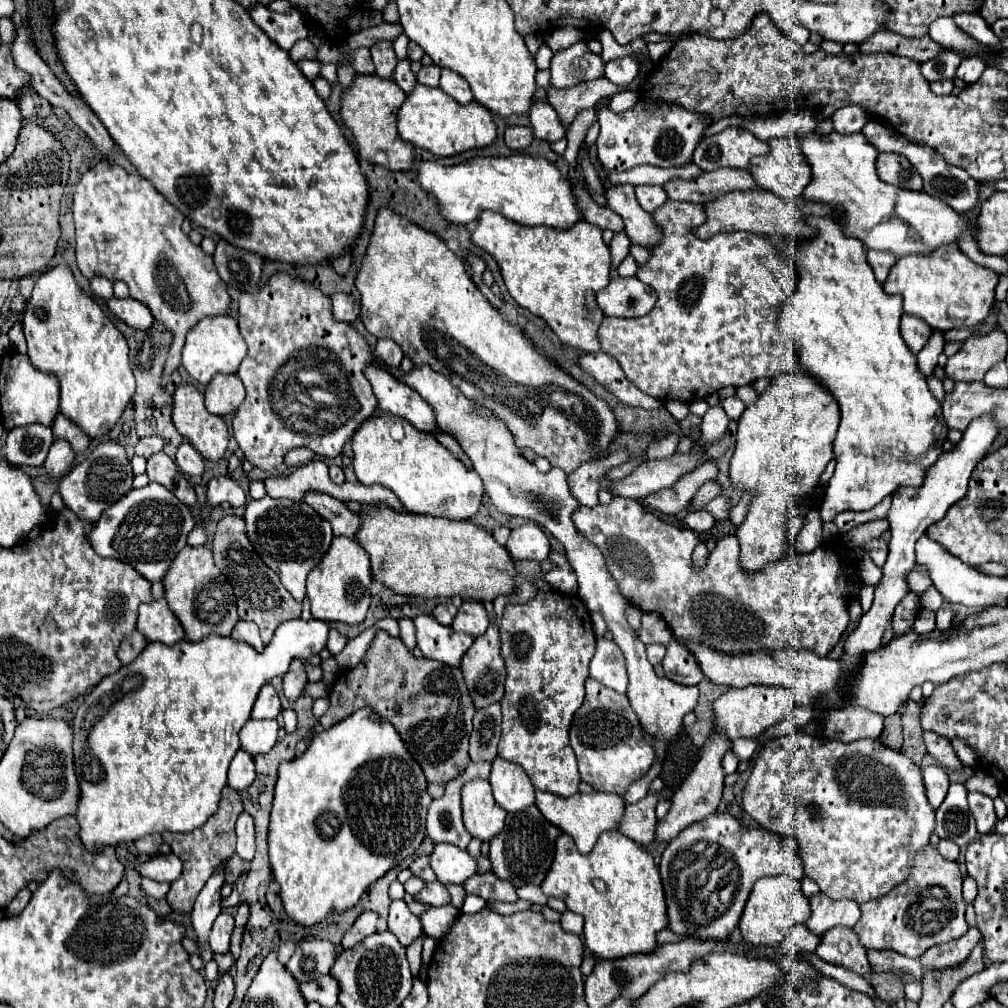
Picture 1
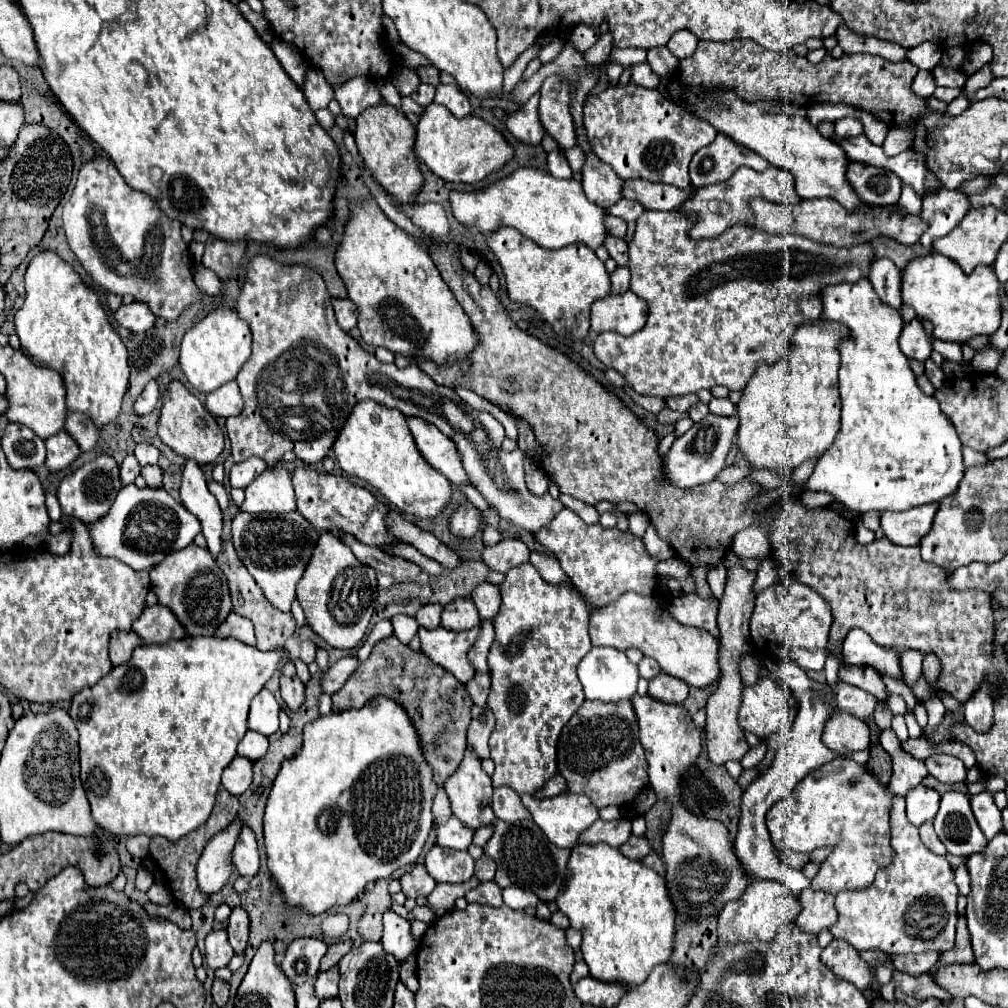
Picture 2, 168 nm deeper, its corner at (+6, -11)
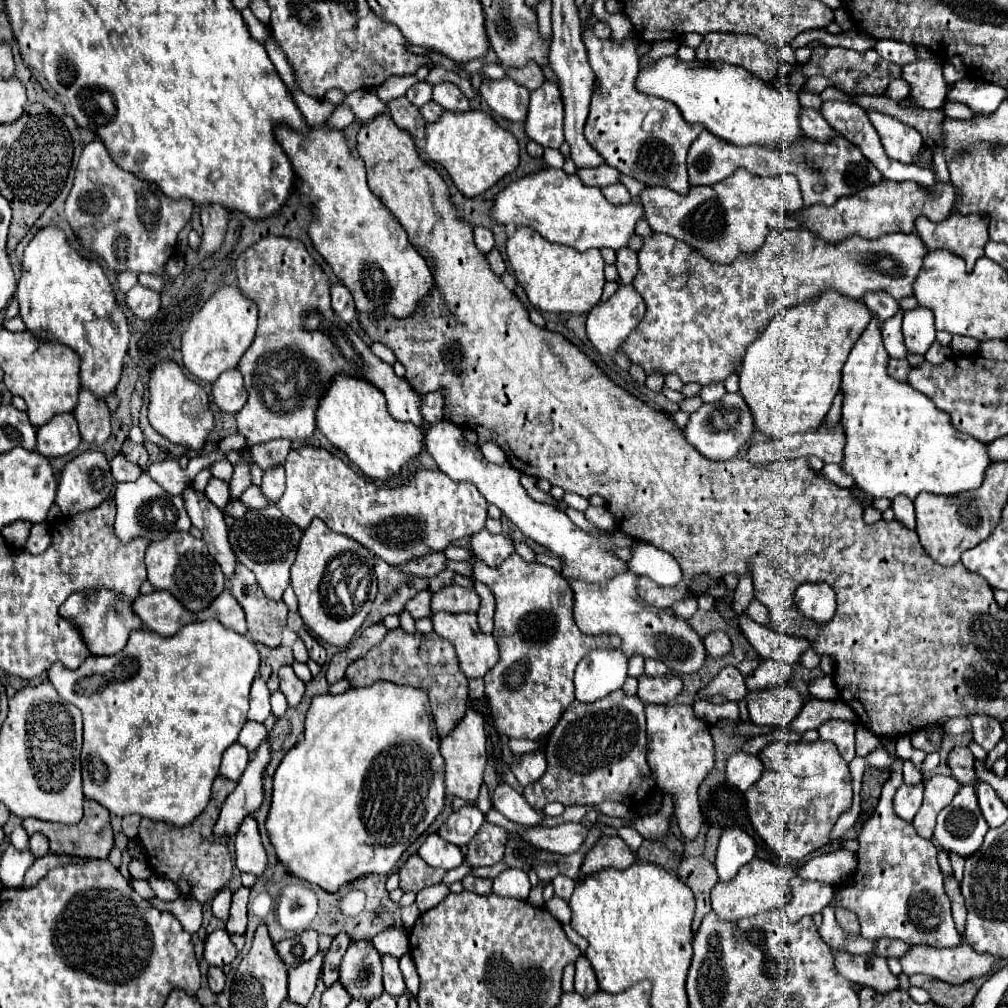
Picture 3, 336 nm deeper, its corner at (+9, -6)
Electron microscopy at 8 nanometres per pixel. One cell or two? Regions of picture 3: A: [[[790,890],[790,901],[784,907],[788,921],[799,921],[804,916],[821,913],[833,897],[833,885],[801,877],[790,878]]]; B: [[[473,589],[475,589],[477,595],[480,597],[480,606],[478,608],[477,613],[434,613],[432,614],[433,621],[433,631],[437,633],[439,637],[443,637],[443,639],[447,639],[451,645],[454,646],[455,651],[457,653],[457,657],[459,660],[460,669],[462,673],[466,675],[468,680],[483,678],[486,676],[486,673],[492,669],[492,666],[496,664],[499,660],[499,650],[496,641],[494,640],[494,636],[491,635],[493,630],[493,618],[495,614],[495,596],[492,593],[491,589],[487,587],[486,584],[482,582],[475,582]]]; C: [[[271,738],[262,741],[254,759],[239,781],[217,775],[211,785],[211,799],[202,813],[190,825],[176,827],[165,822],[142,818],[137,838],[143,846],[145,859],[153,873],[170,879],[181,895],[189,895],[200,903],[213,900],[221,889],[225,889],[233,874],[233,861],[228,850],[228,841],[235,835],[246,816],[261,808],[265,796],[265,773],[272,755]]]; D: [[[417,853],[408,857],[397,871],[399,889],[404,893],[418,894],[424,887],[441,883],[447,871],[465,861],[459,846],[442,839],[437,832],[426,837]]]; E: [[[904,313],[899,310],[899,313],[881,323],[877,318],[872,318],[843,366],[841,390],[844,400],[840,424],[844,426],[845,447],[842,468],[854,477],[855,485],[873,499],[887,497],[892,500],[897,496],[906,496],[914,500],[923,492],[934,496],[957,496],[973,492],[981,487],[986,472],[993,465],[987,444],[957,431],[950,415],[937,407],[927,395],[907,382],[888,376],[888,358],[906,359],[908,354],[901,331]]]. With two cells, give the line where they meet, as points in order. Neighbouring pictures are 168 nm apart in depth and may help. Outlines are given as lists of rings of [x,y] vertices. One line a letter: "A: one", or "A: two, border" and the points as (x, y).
A: one
B: two, border (476, 613), (480, 629), (490, 634)
C: two, border (237, 782), (236, 786), (223, 801), (212, 831), (218, 839), (227, 839)
D: two, border (418, 854), (431, 866), (441, 867), (446, 871)
E: two, border (880, 323), (881, 340), (889, 356)

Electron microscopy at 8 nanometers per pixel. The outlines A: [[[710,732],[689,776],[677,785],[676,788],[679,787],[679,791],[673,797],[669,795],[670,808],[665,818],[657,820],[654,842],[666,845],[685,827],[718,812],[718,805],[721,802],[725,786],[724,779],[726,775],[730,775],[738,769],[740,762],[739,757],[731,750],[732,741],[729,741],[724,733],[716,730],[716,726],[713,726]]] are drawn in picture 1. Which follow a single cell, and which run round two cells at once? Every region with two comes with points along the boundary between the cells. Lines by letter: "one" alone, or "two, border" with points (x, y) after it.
A: two, border (730, 750), (721, 760), (721, 766), (726, 774)

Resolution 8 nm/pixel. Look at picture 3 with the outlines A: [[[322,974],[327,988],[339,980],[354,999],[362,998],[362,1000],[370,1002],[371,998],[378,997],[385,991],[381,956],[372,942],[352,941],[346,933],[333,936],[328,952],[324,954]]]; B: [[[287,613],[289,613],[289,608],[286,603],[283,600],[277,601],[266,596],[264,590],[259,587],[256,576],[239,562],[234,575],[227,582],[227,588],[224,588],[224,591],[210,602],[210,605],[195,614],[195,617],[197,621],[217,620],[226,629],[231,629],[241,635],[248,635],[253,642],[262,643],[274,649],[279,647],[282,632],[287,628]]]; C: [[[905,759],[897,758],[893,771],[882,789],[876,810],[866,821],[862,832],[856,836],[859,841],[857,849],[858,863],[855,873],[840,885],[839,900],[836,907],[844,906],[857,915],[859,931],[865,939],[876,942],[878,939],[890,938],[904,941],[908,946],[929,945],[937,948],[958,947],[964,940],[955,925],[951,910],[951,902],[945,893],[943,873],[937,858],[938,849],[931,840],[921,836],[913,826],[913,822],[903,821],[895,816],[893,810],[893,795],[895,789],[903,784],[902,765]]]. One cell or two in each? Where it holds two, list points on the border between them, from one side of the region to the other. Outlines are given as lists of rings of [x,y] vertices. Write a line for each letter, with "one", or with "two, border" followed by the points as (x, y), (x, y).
A: two, border (352, 941), (347, 946), (341, 959), (338, 971), (339, 979)
B: two, border (226, 588), (243, 610), (248, 634)
C: one

